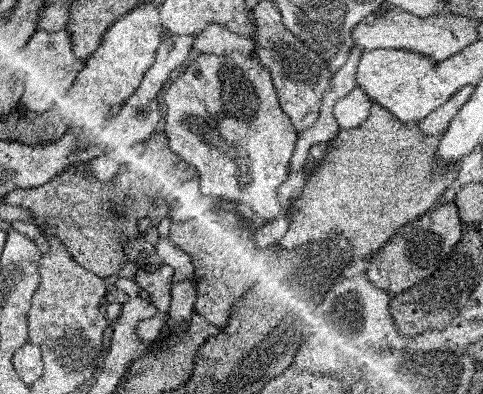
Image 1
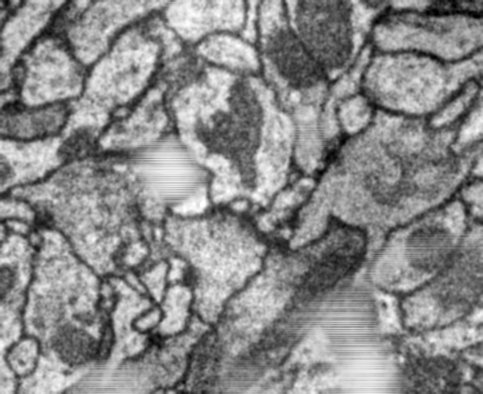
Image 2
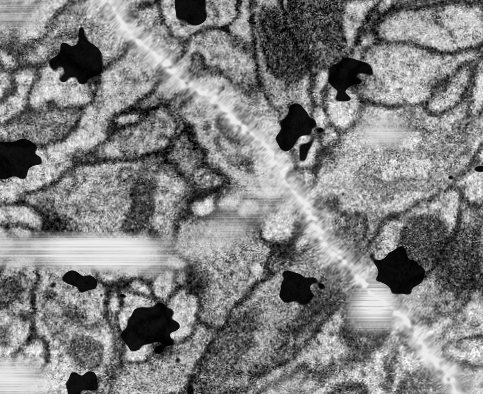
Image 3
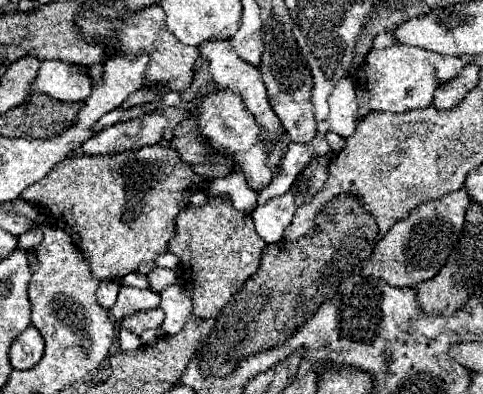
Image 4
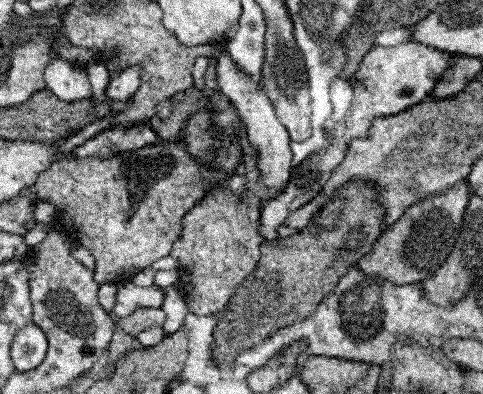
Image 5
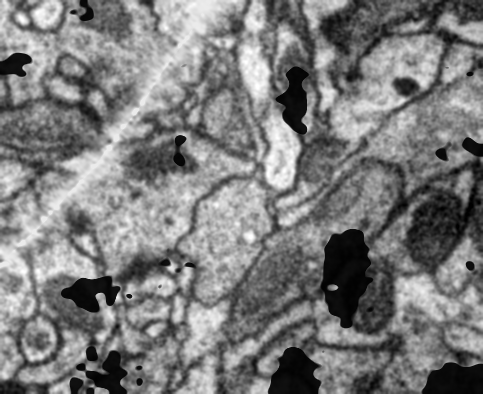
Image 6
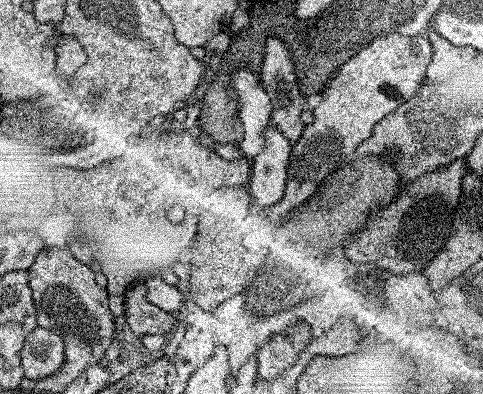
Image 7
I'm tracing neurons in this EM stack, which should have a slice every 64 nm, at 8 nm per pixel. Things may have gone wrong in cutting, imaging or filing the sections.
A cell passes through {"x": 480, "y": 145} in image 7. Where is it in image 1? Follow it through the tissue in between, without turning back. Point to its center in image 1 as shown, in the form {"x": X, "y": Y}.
{"x": 472, "y": 200}

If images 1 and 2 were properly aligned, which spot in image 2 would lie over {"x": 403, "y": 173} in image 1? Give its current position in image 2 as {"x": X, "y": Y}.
{"x": 408, "y": 177}

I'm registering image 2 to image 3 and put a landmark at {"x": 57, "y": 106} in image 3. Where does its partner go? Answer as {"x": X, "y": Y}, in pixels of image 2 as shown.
{"x": 51, "y": 100}

